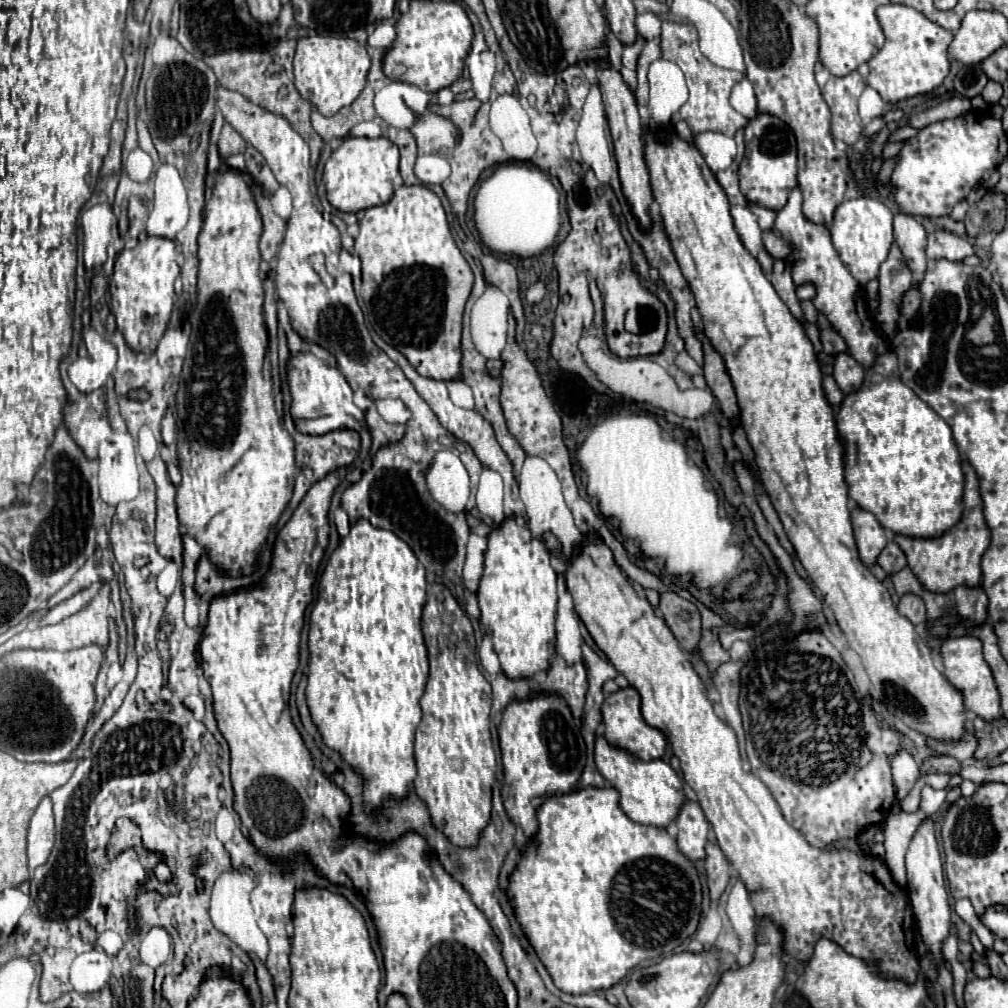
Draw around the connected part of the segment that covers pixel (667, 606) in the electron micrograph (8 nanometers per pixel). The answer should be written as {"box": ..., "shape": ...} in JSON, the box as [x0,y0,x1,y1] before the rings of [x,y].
{"box":[659,591,701,651],"shape":[[[665,591],[659,595],[659,611],[681,647],[685,651],[697,651],[697,643],[701,637],[699,609],[677,593]]]}

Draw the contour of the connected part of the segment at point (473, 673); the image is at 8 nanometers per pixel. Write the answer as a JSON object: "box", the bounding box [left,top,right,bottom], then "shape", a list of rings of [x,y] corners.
{"box":[415,585,497,847],"shape":[[[427,585],[427,605],[423,609],[423,635],[429,651],[429,681],[421,697],[423,717],[415,735],[415,793],[427,805],[434,827],[457,847],[477,847],[481,831],[491,821],[491,791],[495,785],[497,757],[489,731],[491,685],[485,681],[477,665],[475,635],[469,617],[459,607],[455,597],[443,585]]]}

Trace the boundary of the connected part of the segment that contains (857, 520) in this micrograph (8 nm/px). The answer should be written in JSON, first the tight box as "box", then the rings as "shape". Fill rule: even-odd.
{"box":[853,511,887,567],"shape":[[[855,511],[853,513],[853,531],[855,531],[855,543],[859,549],[861,561],[871,567],[877,563],[879,553],[887,545],[887,535],[885,529],[879,525],[879,521],[867,513],[867,511]]]}

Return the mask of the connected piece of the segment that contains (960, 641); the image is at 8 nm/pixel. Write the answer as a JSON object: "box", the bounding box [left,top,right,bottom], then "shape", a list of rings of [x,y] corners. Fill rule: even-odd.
{"box":[939,635,1001,717],"shape":[[[969,635],[949,637],[947,641],[941,641],[939,655],[943,661],[943,675],[951,681],[953,687],[957,687],[963,693],[967,709],[979,713],[979,717],[999,717],[1001,713],[999,693],[993,673],[983,659],[983,643],[977,637],[969,637]]]}

